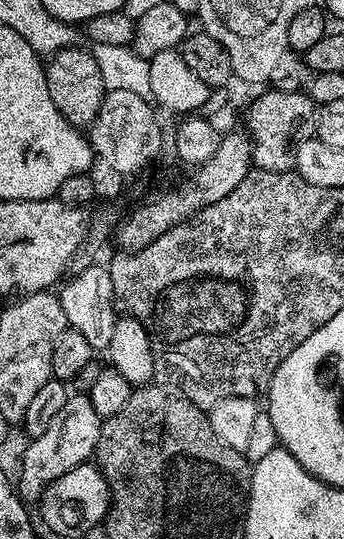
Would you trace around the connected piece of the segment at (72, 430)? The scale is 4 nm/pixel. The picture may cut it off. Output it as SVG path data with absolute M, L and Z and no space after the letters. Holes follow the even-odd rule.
M78 391L73 395L67 396L66 405L62 409L61 418L56 425L56 433L58 429L58 442L55 444L43 443L41 440L34 439L29 442L30 446L22 453L22 478L16 481L16 492L22 498L23 502L37 503L42 500L41 491L34 489L36 483L44 481L42 473L46 473L46 471L52 469L52 478L46 473L46 482L51 485L56 479L60 479L60 475L72 471L72 467L87 464L88 459L93 458L94 448L98 446L98 440L100 439L102 422L103 418L99 417L96 413L95 407L85 392ZM42 453L50 455L48 461L56 459L58 469L54 469L54 467L38 467L34 463L34 457L42 455ZM36 473L40 473L40 477L36 477Z

